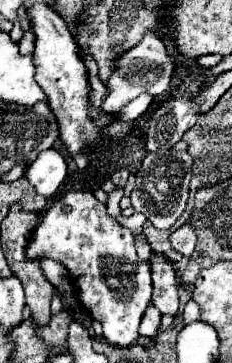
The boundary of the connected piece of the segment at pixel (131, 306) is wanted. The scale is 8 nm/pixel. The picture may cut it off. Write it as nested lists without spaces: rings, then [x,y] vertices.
[[[69,191],[41,213],[27,257],[49,257],[67,267],[81,291],[81,303],[103,325],[109,343],[127,347],[137,339],[141,315],[151,303],[151,267],[147,261],[137,259],[133,233],[115,223],[91,191]]]

